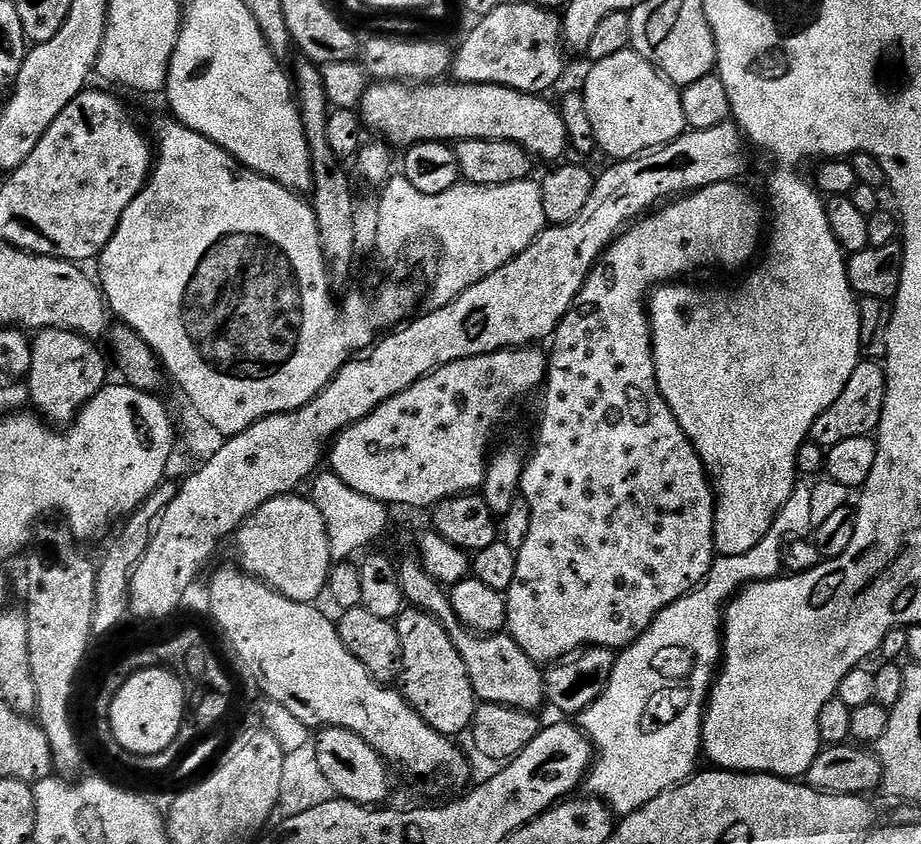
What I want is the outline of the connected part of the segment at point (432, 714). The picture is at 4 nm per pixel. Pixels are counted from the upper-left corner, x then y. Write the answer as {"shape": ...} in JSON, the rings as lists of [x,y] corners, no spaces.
{"shape":[[[411,606],[405,607],[394,623],[398,638],[402,638],[402,670],[398,681],[400,695],[427,724],[438,730],[438,734],[456,738],[459,732],[467,733],[471,729],[478,701],[474,686],[470,686],[470,674],[466,674],[466,662],[462,662],[462,654],[458,654],[454,642],[450,642],[450,634],[446,634],[431,614]]]}

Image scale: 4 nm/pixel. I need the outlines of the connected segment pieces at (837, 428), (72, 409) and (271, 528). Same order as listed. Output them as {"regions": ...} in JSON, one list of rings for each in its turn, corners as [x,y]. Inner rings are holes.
{"regions":[[[[865,359],[854,370],[837,401],[814,422],[810,440],[827,450],[838,446],[838,442],[846,442],[846,438],[872,436],[880,426],[887,389],[888,377],[885,369],[877,361]]],[[[45,328],[43,330],[37,331],[35,333],[34,339],[32,340],[32,361],[30,362],[30,374],[26,378],[26,387],[28,389],[28,395],[30,397],[31,407],[33,407],[33,406],[36,407],[37,409],[36,408],[33,408],[33,409],[35,409],[35,411],[37,413],[39,413],[39,415],[41,417],[43,417],[43,419],[45,421],[51,422],[53,425],[56,425],[56,426],[67,426],[67,425],[73,423],[73,421],[75,421],[75,419],[76,419],[77,414],[80,413],[80,411],[82,411],[83,408],[85,408],[87,406],[87,404],[89,404],[90,401],[92,401],[92,399],[94,398],[94,394],[98,394],[99,392],[101,392],[101,390],[103,388],[105,388],[105,386],[109,383],[109,380],[110,380],[110,377],[108,377],[108,364],[109,364],[109,361],[106,359],[106,356],[105,356],[106,361],[104,361],[103,354],[100,353],[99,350],[96,349],[96,347],[97,347],[97,345],[95,343],[93,343],[93,341],[89,340],[88,337],[80,336],[79,334],[77,334],[77,332],[71,332],[70,330],[62,330],[61,328]]],[[[289,494],[268,500],[253,516],[244,519],[234,533],[235,540],[243,571],[269,584],[275,592],[303,604],[319,601],[319,596],[325,595],[334,561],[326,522],[311,499]]]]}

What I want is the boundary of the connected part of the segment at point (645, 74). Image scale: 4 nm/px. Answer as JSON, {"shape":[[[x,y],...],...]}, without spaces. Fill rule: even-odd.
{"shape":[[[631,50],[618,54],[610,54],[610,58],[602,58],[591,65],[588,77],[584,80],[582,95],[586,102],[586,114],[590,114],[590,126],[594,126],[594,138],[597,149],[612,156],[613,161],[633,160],[646,152],[655,152],[657,148],[665,148],[679,136],[684,135],[686,125],[682,114],[681,89],[669,82],[649,60],[642,58]]]}

